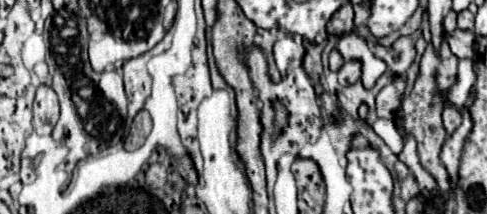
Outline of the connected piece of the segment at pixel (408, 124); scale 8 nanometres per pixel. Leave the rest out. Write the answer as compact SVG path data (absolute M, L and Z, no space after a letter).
M423 17L423 37L427 43L427 49L421 57L421 75L417 77L411 93L403 99L403 117L399 113L399 125L405 133L413 135L415 141L417 141L417 151L419 151L419 157L421 157L421 165L437 179L437 185L439 185L439 193L445 193L449 191L449 175L445 171L445 167L441 165L439 161L439 153L441 153L441 147L445 143L445 129L441 125L441 111L443 111L443 101L445 101L445 91L455 83L455 77L457 77L457 57L449 51L449 45L443 43L441 49L437 53L433 53L433 45L431 45L431 35L429 35L429 25L427 25L427 19Z

